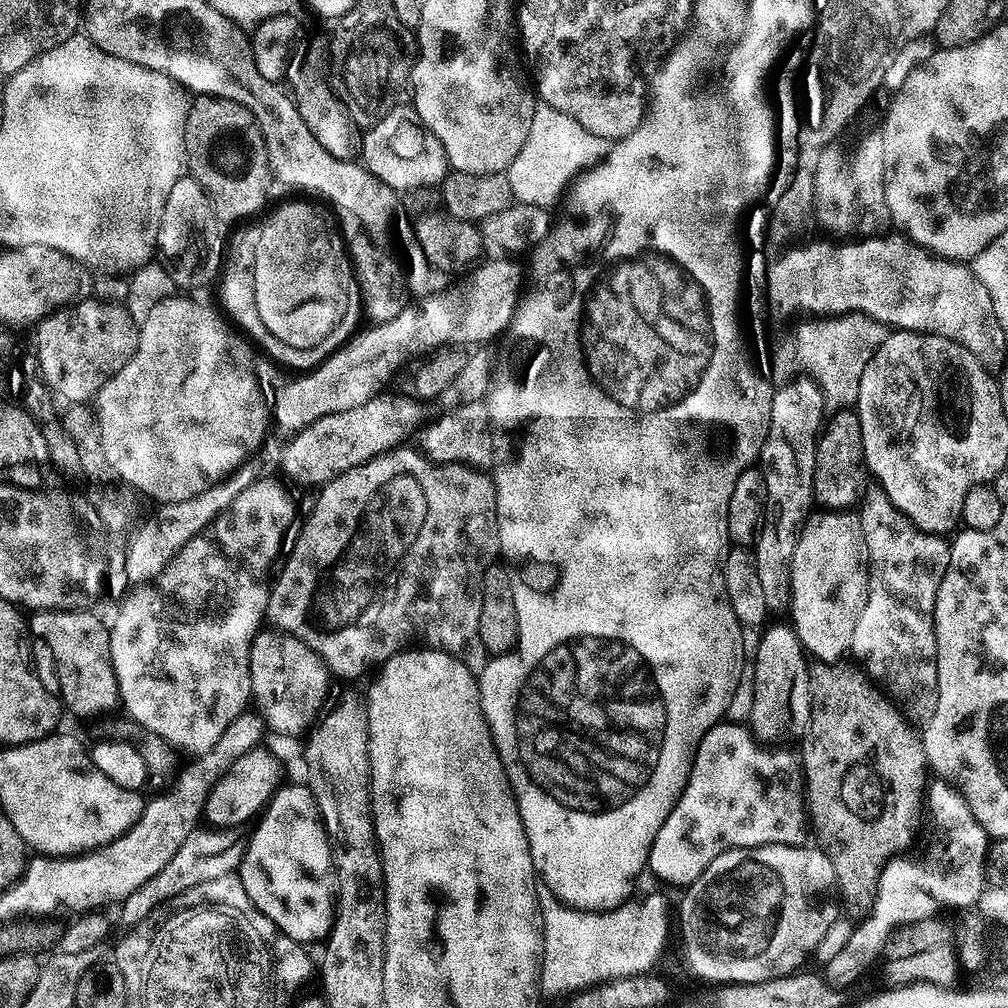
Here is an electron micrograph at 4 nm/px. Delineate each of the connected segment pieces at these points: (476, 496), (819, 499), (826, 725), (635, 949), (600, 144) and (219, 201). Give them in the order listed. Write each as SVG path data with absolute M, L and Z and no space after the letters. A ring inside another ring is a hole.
M401 446L393 448L390 452L383 452L381 456L354 466L341 476L335 476L329 484L319 489L320 497L317 498L312 513L305 518L304 525L296 536L292 557L285 562L280 577L277 578L276 584L274 580L268 594L267 619L273 620L276 623L273 625L279 631L298 638L310 650L316 652L333 677L360 676L368 671L371 673L397 652L411 649L413 646L427 646L435 648L438 652L449 652L474 674L479 674L490 659L478 634L478 618L483 574L491 564L497 563L500 556L496 488L492 485L491 475L479 468L469 468L466 464L437 464L435 460L424 455L423 451L416 449L415 452L408 447Z
M855 407L835 409L827 417L816 444L816 465L814 466L815 503L824 510L852 510L863 500L869 487L870 477L864 464L862 450L862 426Z
M823 662L817 663L815 667L811 669L810 672L810 699L812 701L812 713L809 714L808 719L806 721L806 727L808 729L804 732L804 741L800 744L800 752L798 751L798 760L802 765L802 791L806 797L806 812L810 817L810 828L816 831L816 836L820 841L818 841L819 847L828 855L830 858L830 866L834 866L834 878L836 879L834 888L835 891L840 891L840 896L838 895L839 903L842 905L843 911L844 908L849 912L850 915L856 916L855 918L863 918L868 915L868 912L872 909L872 903L874 902L874 898L876 897L876 878L878 875L878 869L886 864L890 857L894 856L897 853L899 848L899 844L906 844L910 840L910 836L912 831L916 828L916 811L921 811L922 805L926 800L926 779L924 780L924 772L926 773L926 761L924 759L924 742L923 739L919 735L916 736L912 731L914 731L913 725L909 723L909 721L905 720L899 707L873 681L870 679L867 672L861 670L855 663L847 662L848 664L844 664L845 662L837 662L835 664L826 664Z
M543 886L537 887L536 896L540 900L540 919L544 930L544 954L540 957L540 990L545 997L563 997L573 990L591 988L605 980L651 973L668 944L668 904L660 896L648 896L645 900L629 898L609 912L582 912L579 908L569 908L550 889Z
M537 103L526 146L518 150L518 158L514 158L506 173L513 197L522 204L551 209L572 179L575 181L581 174L595 169L605 159L604 148L605 140L590 134L590 130L582 130L574 118L554 110L554 106Z
M201 96L187 105L188 117L184 131L184 158L187 175L195 178L206 190L212 203L216 219L221 225L228 226L235 220L244 220L252 216L264 204L264 195L270 185L268 162L264 159L264 140L260 137L260 127L256 119L238 102L230 102L217 96Z

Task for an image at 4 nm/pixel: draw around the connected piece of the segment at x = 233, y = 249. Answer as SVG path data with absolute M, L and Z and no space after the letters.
M236 232L232 237L230 235L227 237L226 251L222 257L222 267L218 273L221 304L219 304L219 307L222 309L223 315L227 317L231 323L233 320L233 322L261 348L260 352L263 353L267 359L279 365L280 368L284 370L293 368L293 373L296 374L311 372L312 369L317 368L323 360L330 358L339 348L344 347L361 327L362 305L359 295L349 295L348 301L346 302L346 310L342 314L342 318L338 318L338 326L334 326L334 330L330 330L330 334L326 334L326 338L322 338L322 342L318 342L309 348L286 346L286 342L274 338L274 334L270 334L270 330L266 330L266 322L262 322L262 314L258 314L258 302L254 302L254 274L252 273L255 253L256 245L251 235L248 237L243 236L240 232Z

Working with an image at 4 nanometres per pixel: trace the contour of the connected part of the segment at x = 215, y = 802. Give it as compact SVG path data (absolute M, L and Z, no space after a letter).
M261 746L250 754L244 754L238 758L238 762L234 762L234 766L230 766L230 770L226 770L226 774L222 774L222 778L218 778L214 790L210 790L206 798L202 815L205 821L209 820L216 828L236 828L248 819L251 821L259 817L282 780L280 764L276 761L275 754L267 752L266 748Z

